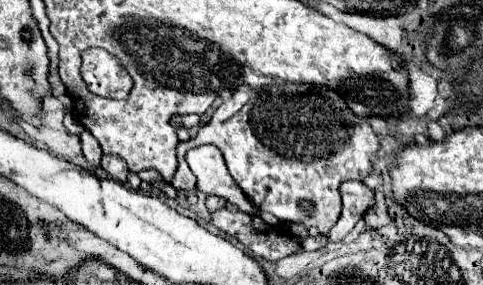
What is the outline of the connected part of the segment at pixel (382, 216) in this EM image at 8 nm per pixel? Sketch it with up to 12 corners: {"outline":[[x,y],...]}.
{"outline":[[375,189],[377,205],[365,213],[365,223],[381,229],[391,221],[381,189]]}

